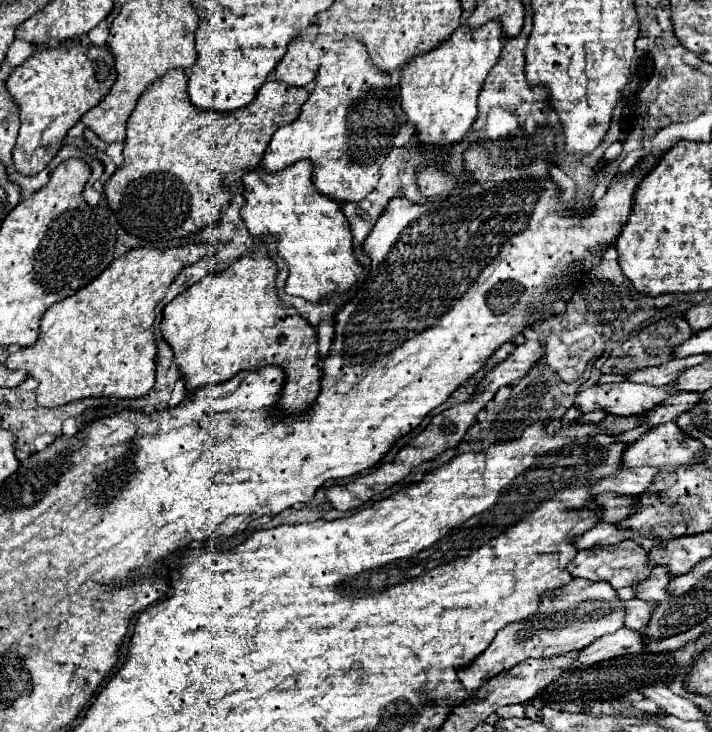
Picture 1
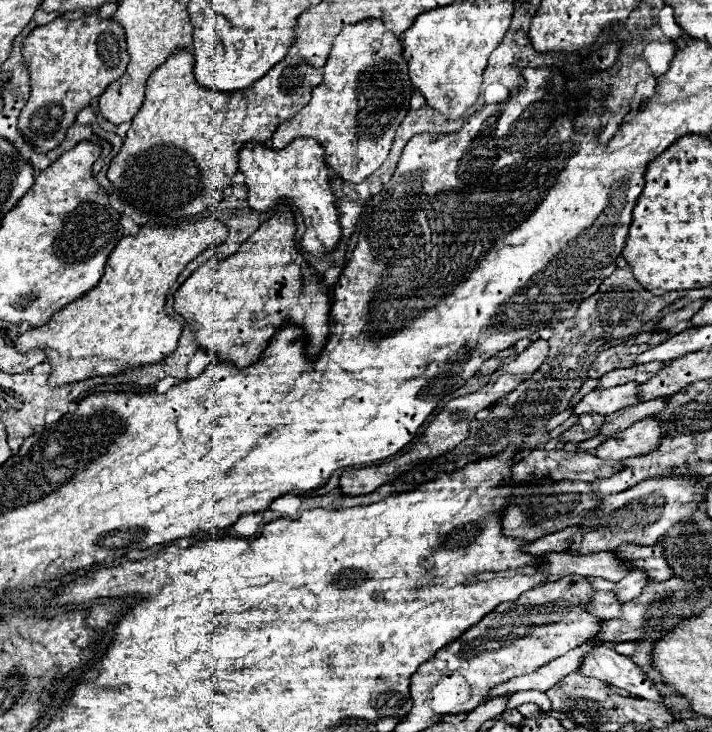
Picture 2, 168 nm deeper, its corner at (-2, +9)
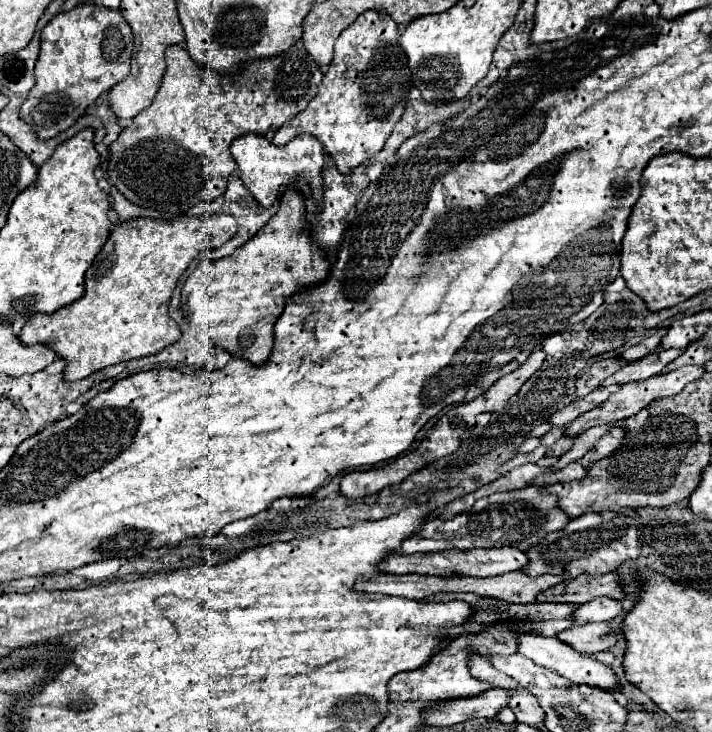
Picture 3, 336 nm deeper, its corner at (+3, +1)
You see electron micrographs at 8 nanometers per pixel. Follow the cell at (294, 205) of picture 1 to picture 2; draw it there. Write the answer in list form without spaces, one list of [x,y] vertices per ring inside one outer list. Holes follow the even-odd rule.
[[[296,138],[282,150],[272,150],[260,144],[246,144],[240,150],[240,172],[246,176],[248,204],[252,210],[264,214],[278,204],[292,204],[304,218],[306,232],[300,240],[300,248],[308,254],[322,258],[336,250],[342,240],[342,226],[336,208],[336,196],[330,188],[330,172],[324,162],[324,150],[312,138]]]

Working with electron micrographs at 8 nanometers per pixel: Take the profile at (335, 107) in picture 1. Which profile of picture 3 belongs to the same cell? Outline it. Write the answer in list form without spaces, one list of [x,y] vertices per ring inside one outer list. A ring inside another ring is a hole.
[[[363,12],[335,42],[335,56],[323,76],[317,96],[293,120],[283,124],[273,144],[283,146],[297,134],[311,134],[321,140],[341,174],[349,174],[363,160],[383,150],[393,126],[399,122],[411,88],[411,70],[399,48],[399,26],[389,14]]]

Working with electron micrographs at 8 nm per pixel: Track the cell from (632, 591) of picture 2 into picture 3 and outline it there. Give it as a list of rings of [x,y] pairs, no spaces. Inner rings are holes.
[[[597,598],[593,602],[577,606],[577,610],[571,614],[575,624],[589,624],[589,622],[607,622],[613,620],[617,614],[621,614],[621,602],[613,598]]]

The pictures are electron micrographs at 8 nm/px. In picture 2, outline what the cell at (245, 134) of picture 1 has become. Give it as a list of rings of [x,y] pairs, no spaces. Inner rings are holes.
[[[176,50],[160,68],[156,68],[146,82],[144,104],[132,120],[132,126],[126,134],[124,146],[116,158],[112,158],[108,168],[110,184],[120,192],[120,198],[134,206],[140,212],[154,214],[156,224],[176,226],[186,216],[196,216],[206,212],[222,200],[222,192],[232,184],[234,174],[238,172],[238,152],[246,142],[266,144],[280,122],[298,114],[310,100],[312,90],[322,82],[322,72],[306,66],[302,58],[292,50],[284,60],[268,70],[254,86],[248,90],[236,92],[218,92],[198,86],[192,74],[194,58],[186,50]]]

